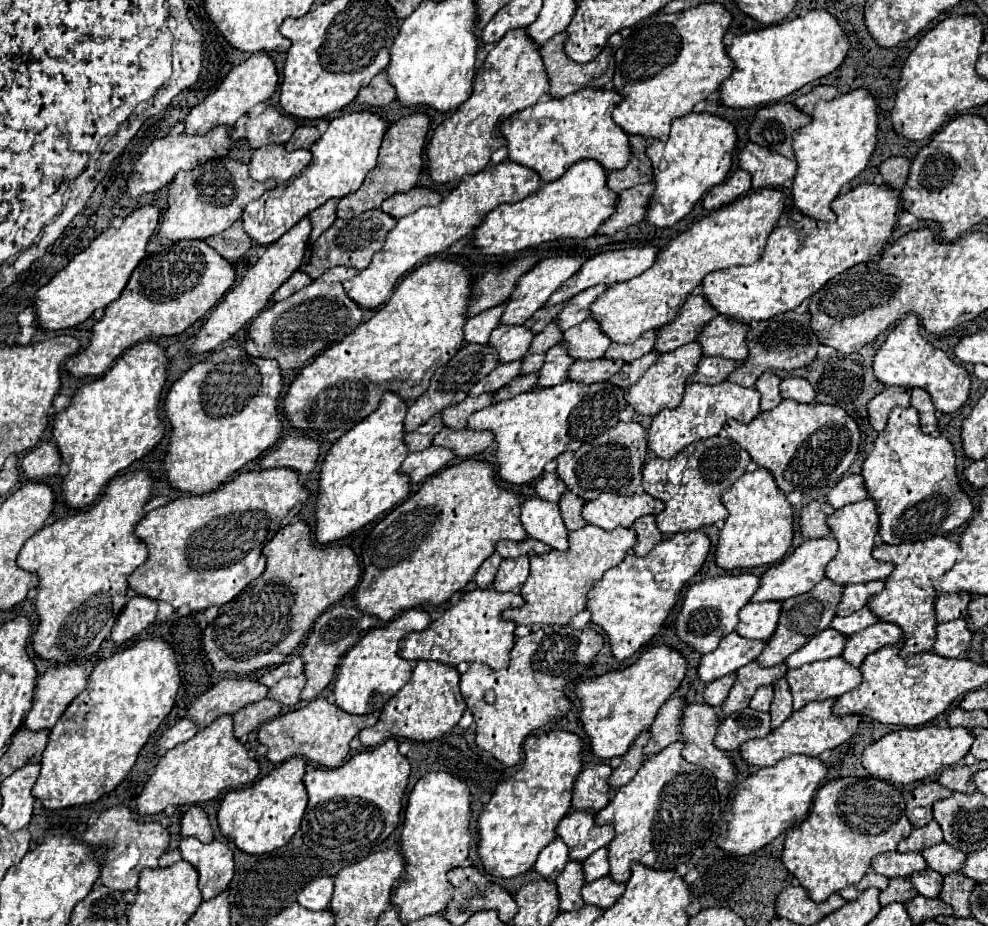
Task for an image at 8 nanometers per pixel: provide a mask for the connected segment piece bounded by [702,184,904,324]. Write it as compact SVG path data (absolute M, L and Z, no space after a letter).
M860 184L846 194L840 194L834 200L832 210L836 212L834 224L804 216L798 222L774 228L760 260L750 266L732 266L710 272L710 276L702 280L702 296L720 316L742 324L790 312L818 292L828 280L854 264L880 260L880 252L890 240L898 214L904 212L900 208L900 192L884 184Z

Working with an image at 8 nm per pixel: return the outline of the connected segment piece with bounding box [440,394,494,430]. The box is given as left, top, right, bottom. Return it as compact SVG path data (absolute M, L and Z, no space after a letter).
M480 394L476 398L466 398L464 402L460 404L454 404L450 408L444 408L442 414L442 424L446 428L452 428L452 430L460 430L460 428L466 428L466 420L472 412L478 412L486 406L490 406L492 402L492 396L494 394Z

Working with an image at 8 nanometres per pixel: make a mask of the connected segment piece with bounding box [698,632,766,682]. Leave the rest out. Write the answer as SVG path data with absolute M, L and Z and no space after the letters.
M736 632L724 636L718 648L710 654L704 654L698 664L698 678L702 682L712 682L726 674L736 672L738 668L746 666L764 650L766 642L760 640L746 640Z

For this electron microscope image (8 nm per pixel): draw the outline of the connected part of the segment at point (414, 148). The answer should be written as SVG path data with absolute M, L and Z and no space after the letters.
M422 112L404 116L396 124L392 124L384 134L380 154L378 154L378 164L366 176L366 180L364 180L364 184L360 186L358 192L348 194L346 198L338 200L336 216L342 218L342 220L356 218L364 210L380 208L382 200L386 200L386 198L390 198L398 192L406 192L406 190L414 188L416 182L418 182L418 176L422 172L422 166L424 166L424 140L426 140L428 128L430 128L430 120Z

